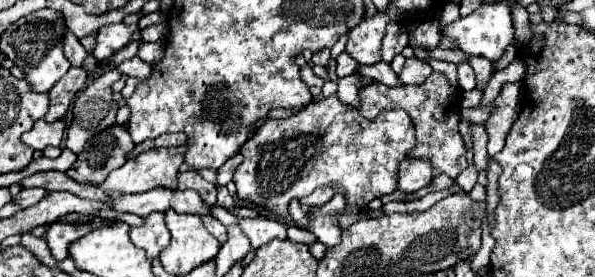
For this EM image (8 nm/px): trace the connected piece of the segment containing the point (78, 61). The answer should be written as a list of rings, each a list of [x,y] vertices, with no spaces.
[[[64,31],[64,55],[74,67],[80,67],[86,59],[86,49],[80,45],[72,31]]]

